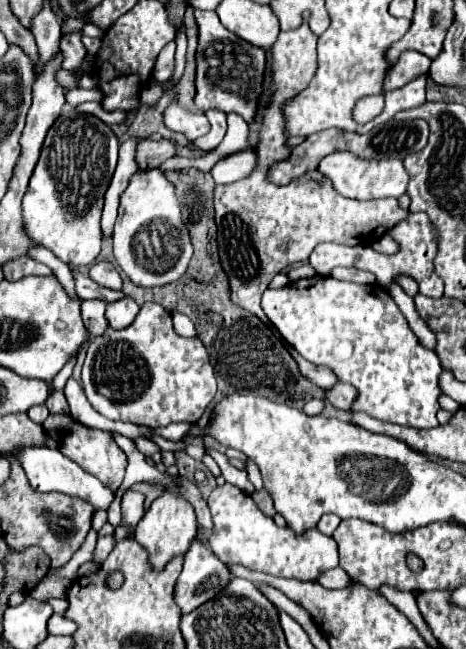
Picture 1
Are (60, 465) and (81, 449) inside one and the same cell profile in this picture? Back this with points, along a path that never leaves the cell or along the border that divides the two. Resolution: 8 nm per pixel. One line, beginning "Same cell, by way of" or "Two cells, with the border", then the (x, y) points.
Two cells, with the border (60, 450), (67, 458), (70, 458), (75, 464), (78, 464), (83, 470), (91, 474), (91, 476), (98, 478), (103, 483), (103, 486), (114, 491)

